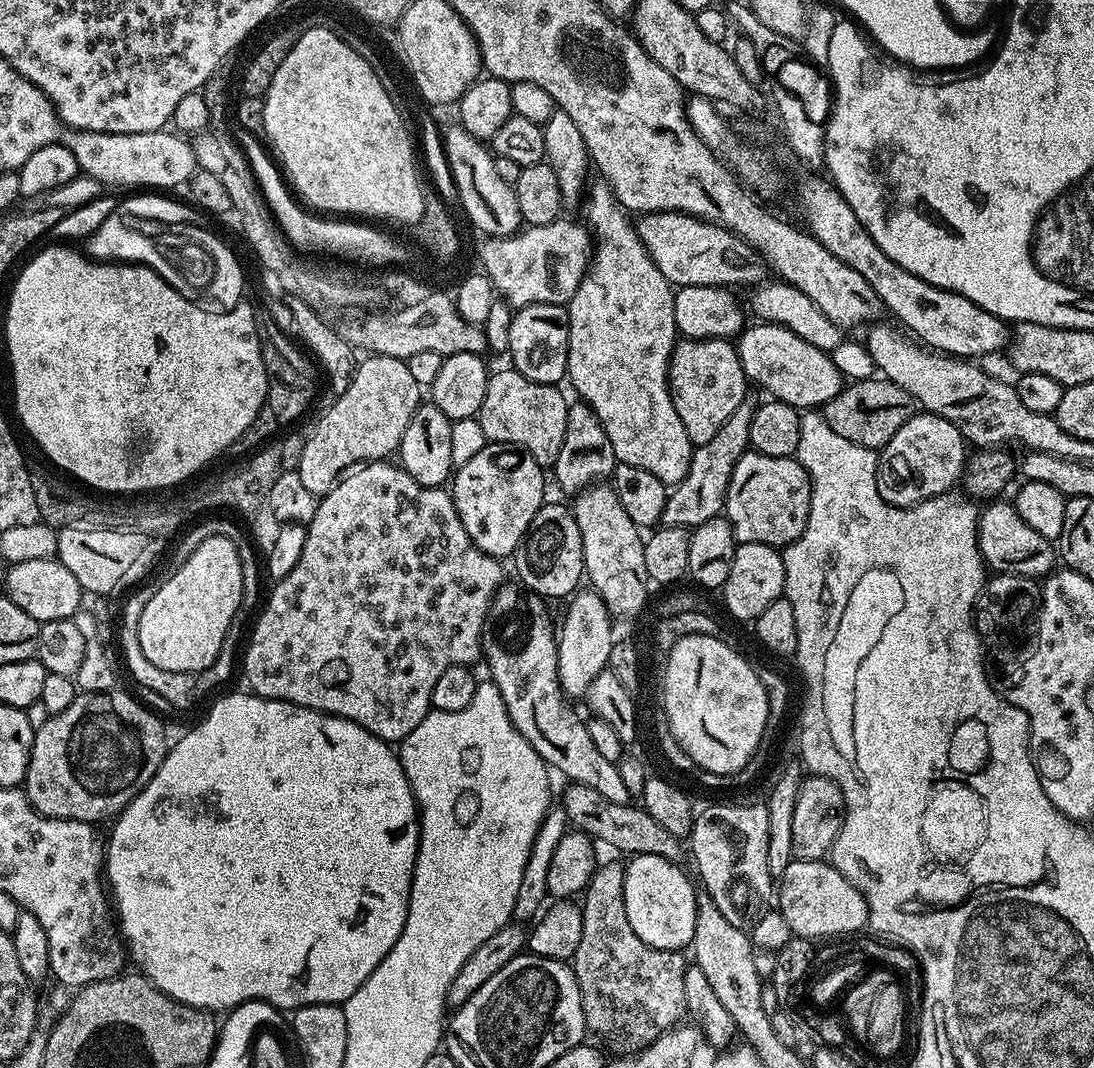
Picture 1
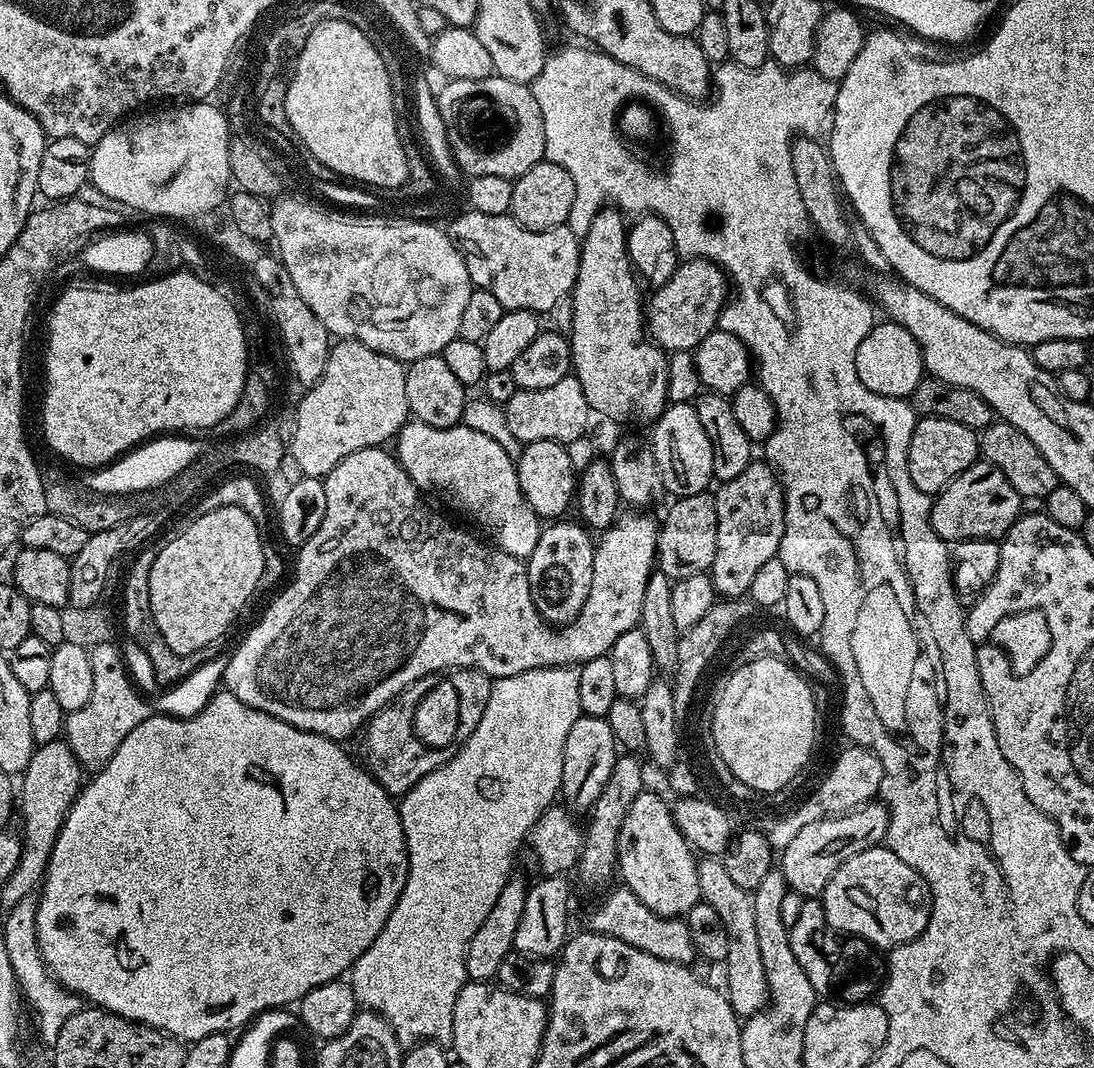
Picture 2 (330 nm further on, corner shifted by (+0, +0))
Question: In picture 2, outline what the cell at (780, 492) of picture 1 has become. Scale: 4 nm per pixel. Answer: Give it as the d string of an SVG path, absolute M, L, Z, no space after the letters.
M756 458L738 474L738 478L723 481L719 487L714 492L718 510L718 550L710 569L712 584L721 597L744 598L752 591L754 574L758 574L758 569L766 562L777 559L780 551L784 533L784 486L771 463L764 461L763 464Z

